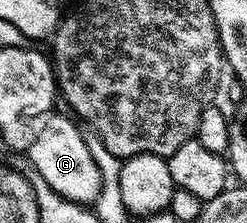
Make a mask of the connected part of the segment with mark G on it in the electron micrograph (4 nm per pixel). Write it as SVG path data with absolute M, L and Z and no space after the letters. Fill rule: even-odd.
M50 117L44 123L46 126L42 125L38 129L35 140L27 151L30 164L37 169L38 176L42 178L40 181L50 186L60 198L82 204L96 203L101 187L101 177L99 168L95 168L95 160L91 160L91 152L87 152L82 127L72 117L69 117L70 119L52 118Z

